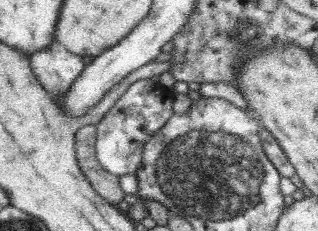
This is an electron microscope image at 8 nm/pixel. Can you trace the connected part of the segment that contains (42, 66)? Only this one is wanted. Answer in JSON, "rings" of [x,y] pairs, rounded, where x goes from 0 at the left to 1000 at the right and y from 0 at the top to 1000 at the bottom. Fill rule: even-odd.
{"rings":[[[179,177],[148,212],[107,225],[91,260],[104,320],[173,433],[198,424],[270,281],[258,242],[226,229]]]}

